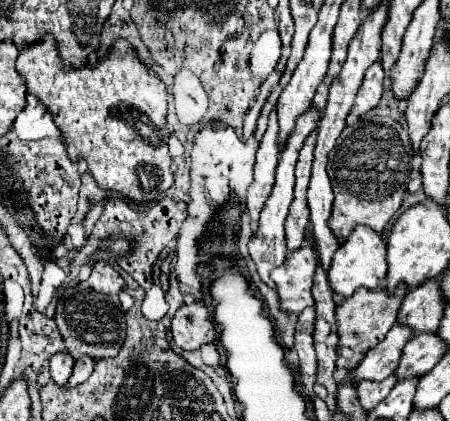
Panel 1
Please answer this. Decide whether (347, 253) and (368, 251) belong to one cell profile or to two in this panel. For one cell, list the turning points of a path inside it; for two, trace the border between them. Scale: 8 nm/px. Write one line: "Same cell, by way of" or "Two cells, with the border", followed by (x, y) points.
Same cell, by way of (358, 253)

